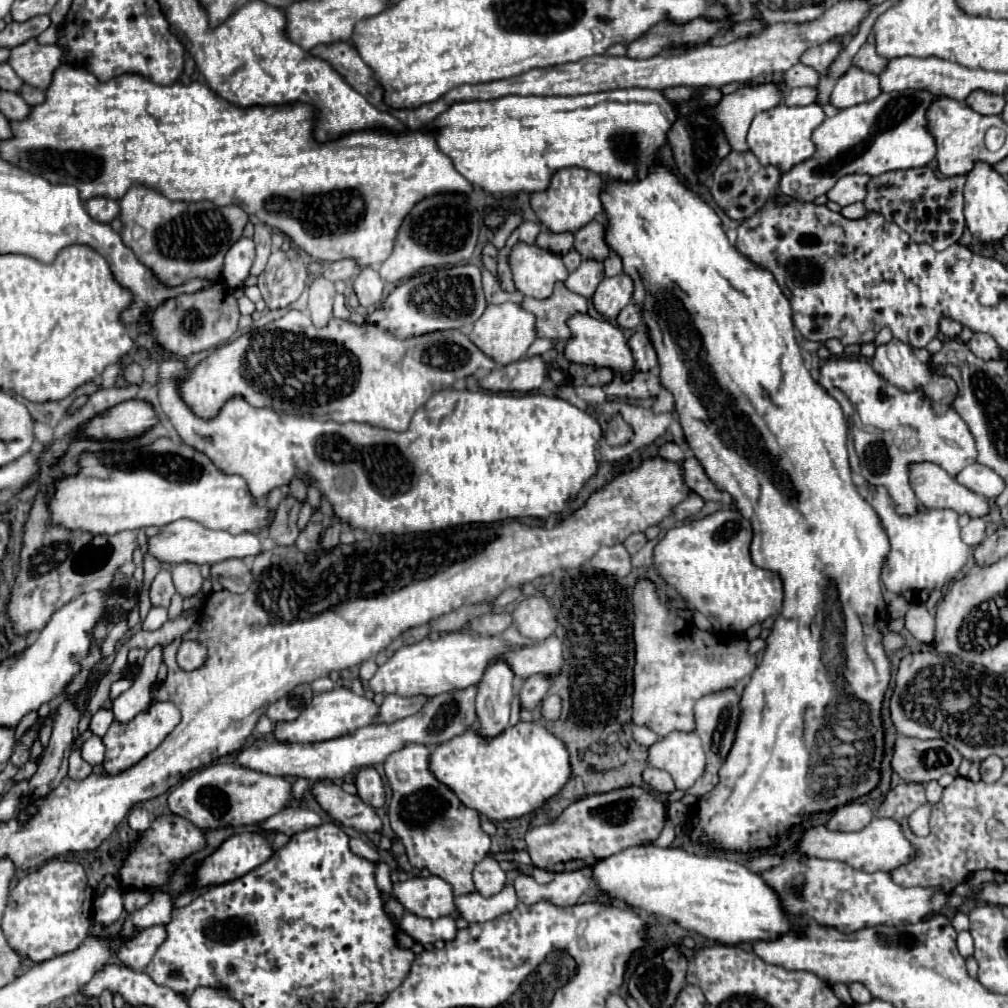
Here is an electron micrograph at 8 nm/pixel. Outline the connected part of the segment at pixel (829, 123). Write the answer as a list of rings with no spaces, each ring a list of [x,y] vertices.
[[[893,91],[881,93],[869,103],[859,103],[849,109],[843,109],[835,117],[829,117],[815,129],[813,141],[817,153],[795,165],[789,173],[783,173],[779,191],[795,201],[813,201],[819,195],[825,195],[839,177],[849,173],[881,175],[895,169],[925,167],[937,155],[935,137],[929,131],[927,111],[935,95],[931,91]]]

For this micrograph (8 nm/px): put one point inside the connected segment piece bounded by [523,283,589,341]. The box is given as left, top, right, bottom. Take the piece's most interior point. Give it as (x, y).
(552, 314)

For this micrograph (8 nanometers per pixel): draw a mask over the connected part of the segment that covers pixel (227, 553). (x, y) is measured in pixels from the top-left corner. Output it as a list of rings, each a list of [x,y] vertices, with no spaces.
[[[179,519],[179,521],[165,525],[161,529],[161,533],[149,537],[147,547],[149,547],[151,557],[159,559],[161,563],[171,563],[171,565],[185,563],[185,561],[197,563],[197,565],[203,565],[203,563],[213,565],[213,563],[219,563],[229,557],[249,557],[249,555],[253,557],[253,555],[261,553],[257,535],[251,535],[251,533],[231,535],[227,531],[213,531],[191,519]]]

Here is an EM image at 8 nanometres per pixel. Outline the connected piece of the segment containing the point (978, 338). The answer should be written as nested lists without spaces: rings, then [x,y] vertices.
[[[973,333],[967,347],[979,357],[979,359],[999,359],[999,345],[995,339],[987,333]]]

